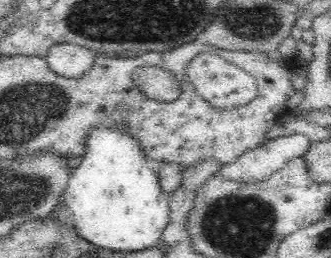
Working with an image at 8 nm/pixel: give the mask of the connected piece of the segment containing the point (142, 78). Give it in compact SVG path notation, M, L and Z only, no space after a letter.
M153 66L138 68L132 74L132 82L147 97L158 102L175 101L182 93L181 85L175 78L170 78L168 73Z

